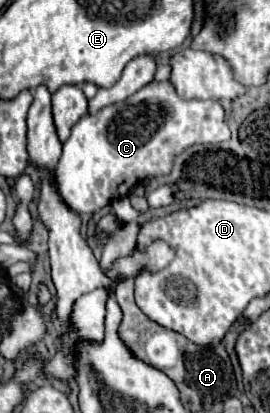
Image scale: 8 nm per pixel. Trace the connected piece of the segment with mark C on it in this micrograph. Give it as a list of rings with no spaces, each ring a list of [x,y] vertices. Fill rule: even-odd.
[[[152,81],[126,101],[78,119],[54,171],[58,193],[76,213],[96,213],[112,199],[128,195],[142,179],[170,173],[170,165],[182,149],[228,139],[226,109],[218,101],[186,101],[176,95],[170,81]]]

